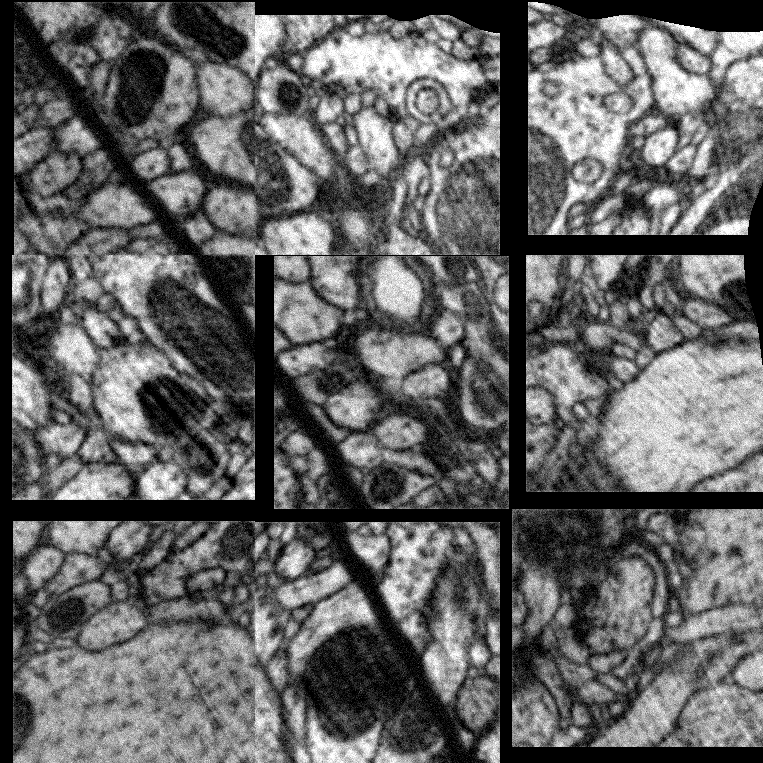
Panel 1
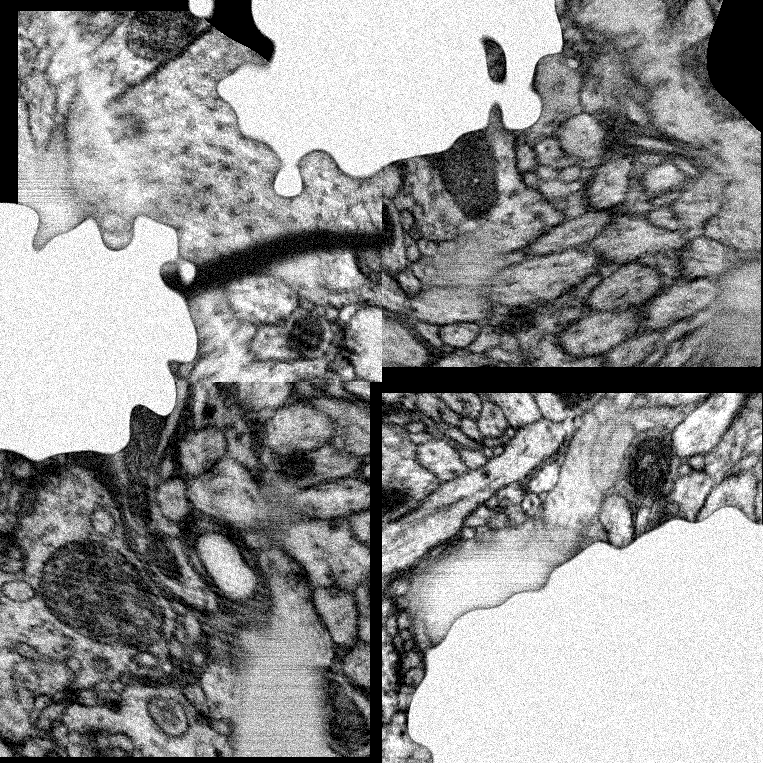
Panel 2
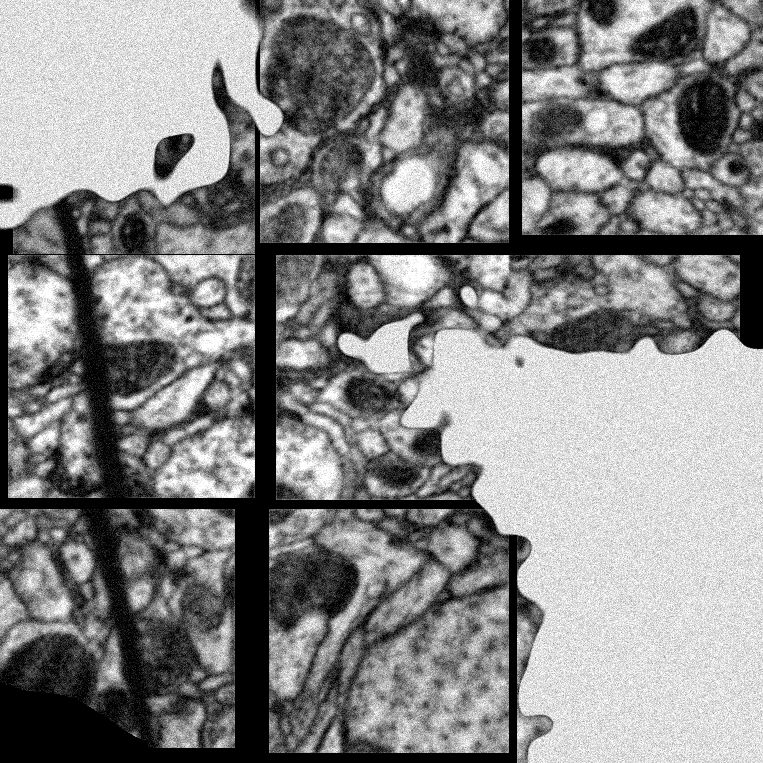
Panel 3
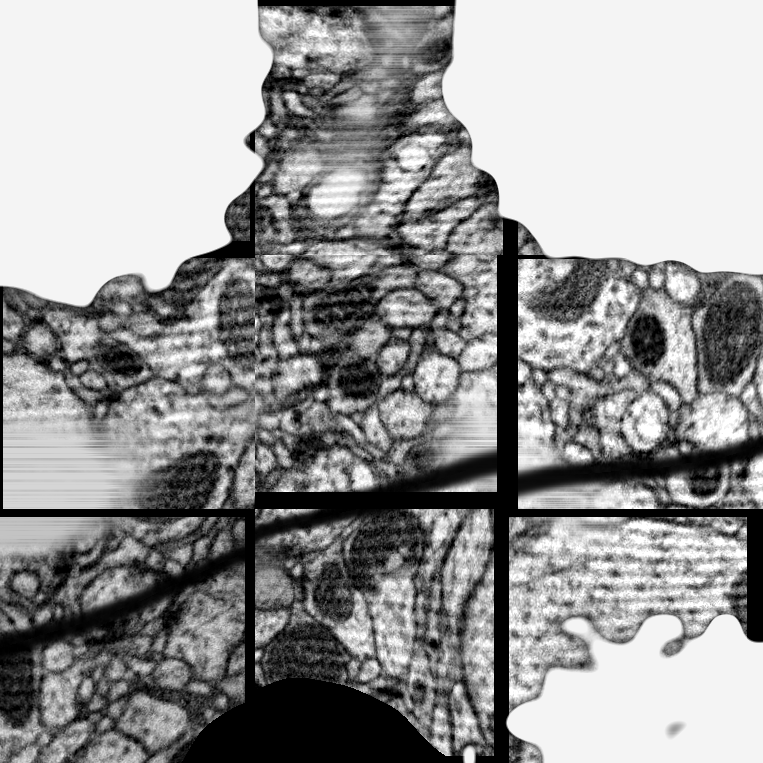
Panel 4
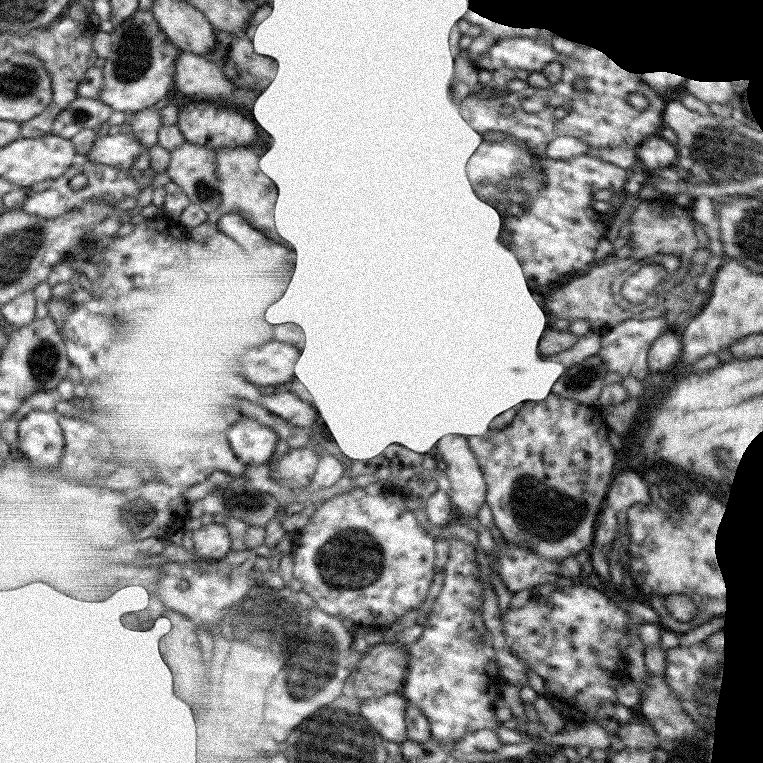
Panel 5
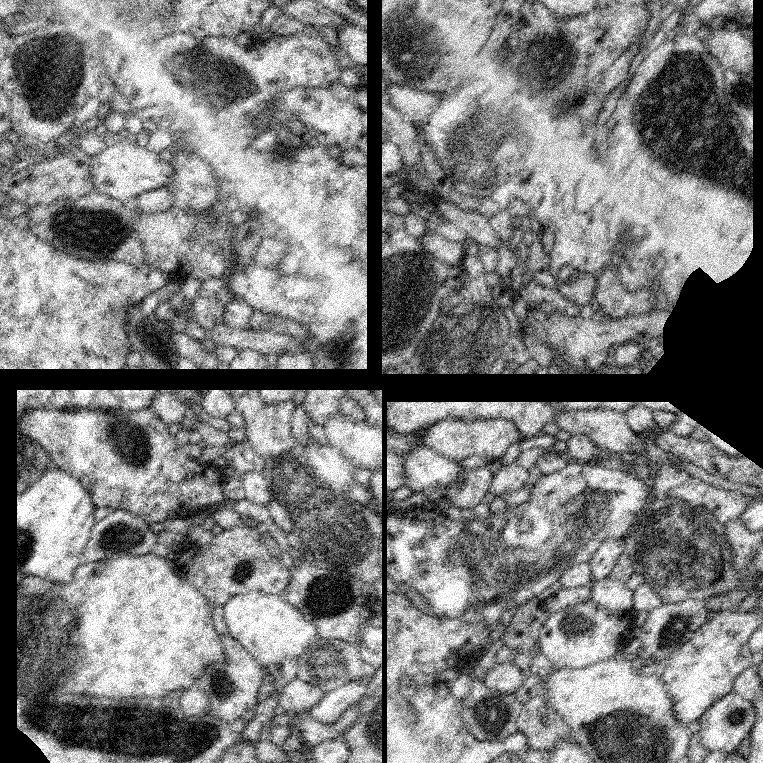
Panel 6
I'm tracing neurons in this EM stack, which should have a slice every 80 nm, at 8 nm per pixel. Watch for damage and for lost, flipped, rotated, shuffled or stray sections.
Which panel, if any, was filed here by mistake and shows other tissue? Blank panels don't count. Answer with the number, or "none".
6

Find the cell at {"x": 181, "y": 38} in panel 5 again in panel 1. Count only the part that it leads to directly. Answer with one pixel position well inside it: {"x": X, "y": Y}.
{"x": 221, "y": 90}

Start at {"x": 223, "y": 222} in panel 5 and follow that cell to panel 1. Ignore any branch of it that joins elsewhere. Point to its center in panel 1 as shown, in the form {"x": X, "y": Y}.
{"x": 304, "y": 318}

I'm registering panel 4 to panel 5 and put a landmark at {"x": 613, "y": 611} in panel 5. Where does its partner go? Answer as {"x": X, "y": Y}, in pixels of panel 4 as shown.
{"x": 86, "y": 595}

